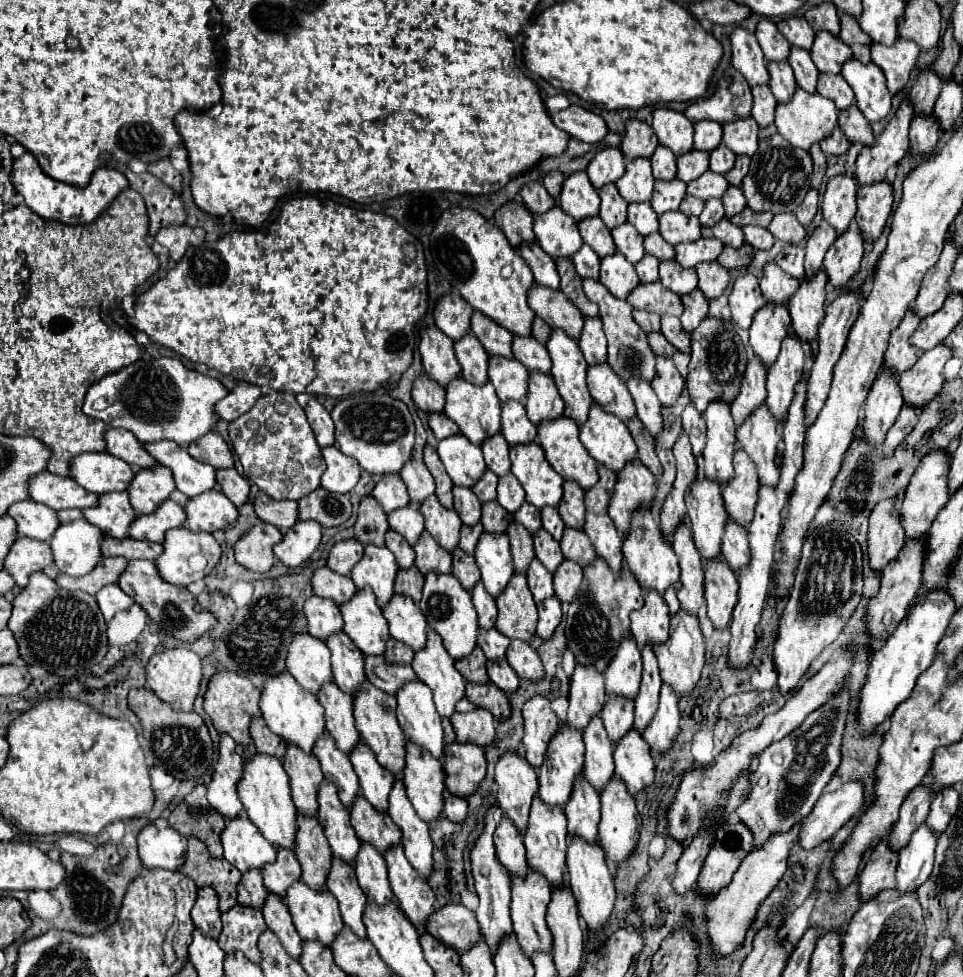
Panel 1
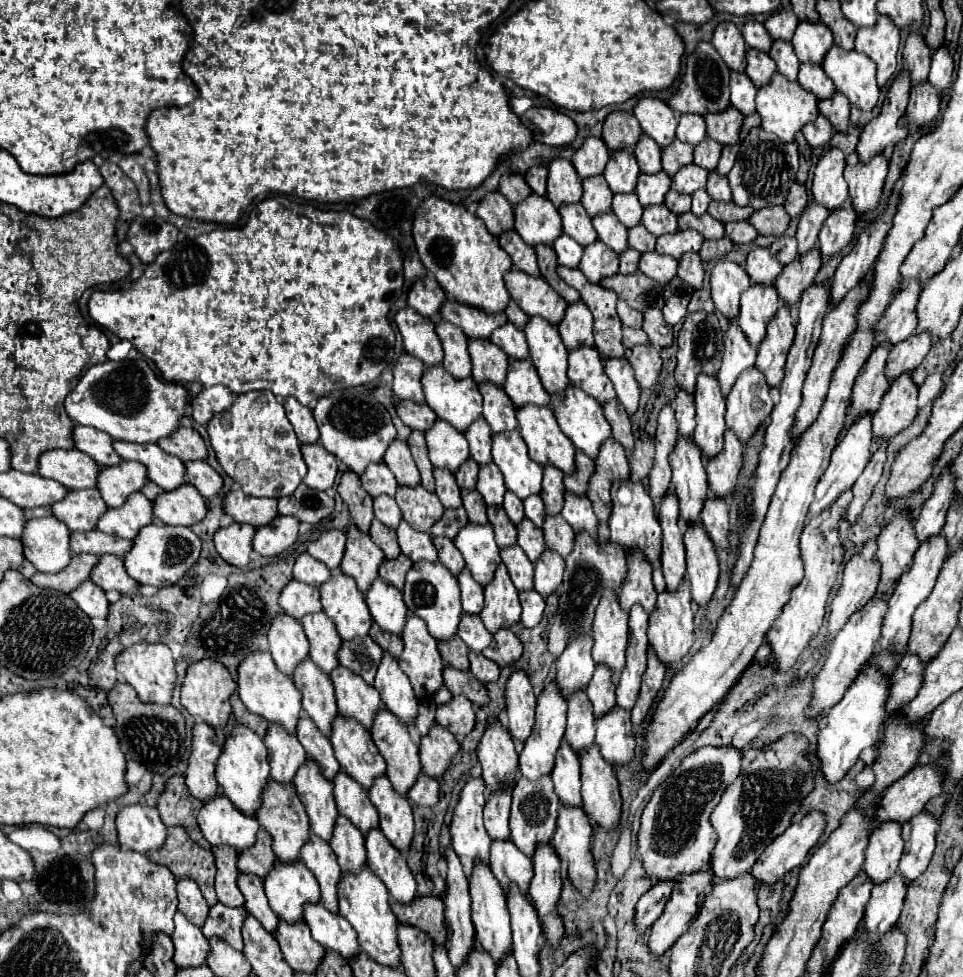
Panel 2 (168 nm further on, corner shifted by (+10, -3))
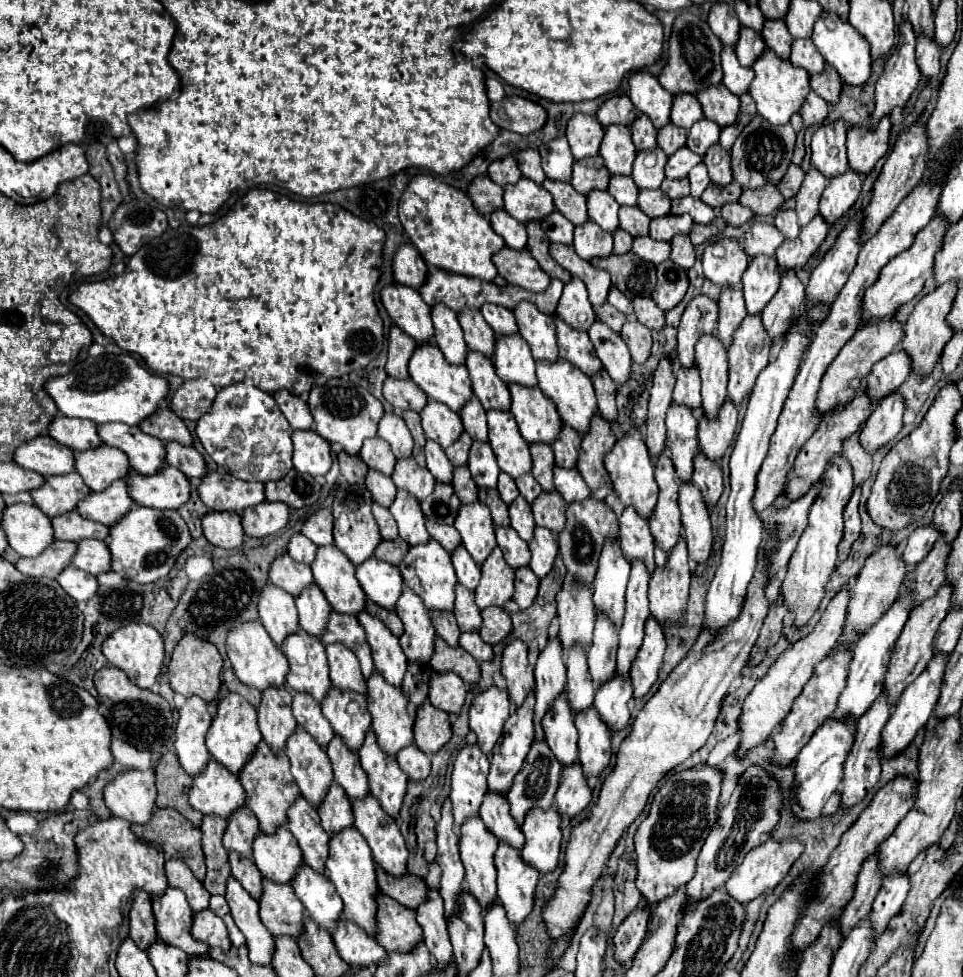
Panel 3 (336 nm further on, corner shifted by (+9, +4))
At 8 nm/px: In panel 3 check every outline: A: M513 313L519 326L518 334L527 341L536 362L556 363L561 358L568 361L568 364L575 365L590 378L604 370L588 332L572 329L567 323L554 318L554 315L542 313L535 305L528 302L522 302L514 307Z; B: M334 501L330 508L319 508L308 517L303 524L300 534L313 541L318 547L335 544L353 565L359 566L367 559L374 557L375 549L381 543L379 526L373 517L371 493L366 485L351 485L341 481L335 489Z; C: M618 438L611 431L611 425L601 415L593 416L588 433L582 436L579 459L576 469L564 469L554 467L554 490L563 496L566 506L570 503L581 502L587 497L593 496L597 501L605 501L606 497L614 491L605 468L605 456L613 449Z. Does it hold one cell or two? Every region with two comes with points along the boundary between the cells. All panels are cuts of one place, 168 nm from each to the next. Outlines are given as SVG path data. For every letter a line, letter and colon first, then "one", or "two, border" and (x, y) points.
A: two, border (555, 318), (556, 338), (559, 357)
B: two, border (331, 509), (333, 526), (334, 543)
C: two, border (576, 468), (584, 482), (591, 495)

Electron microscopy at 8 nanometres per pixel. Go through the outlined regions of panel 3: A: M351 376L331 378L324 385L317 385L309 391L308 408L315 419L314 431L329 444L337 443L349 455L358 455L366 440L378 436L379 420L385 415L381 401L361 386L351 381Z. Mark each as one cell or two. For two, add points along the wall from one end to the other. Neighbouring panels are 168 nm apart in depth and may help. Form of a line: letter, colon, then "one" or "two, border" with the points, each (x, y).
A: one

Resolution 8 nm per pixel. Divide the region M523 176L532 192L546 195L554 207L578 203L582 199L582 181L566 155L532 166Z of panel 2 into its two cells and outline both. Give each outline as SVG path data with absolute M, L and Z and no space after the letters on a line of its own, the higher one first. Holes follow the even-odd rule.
M568 156L548 160L546 196L554 207L578 203L582 199L582 181Z
M541 163L529 168L525 174L526 183L532 189L532 192L539 196L545 195L547 191L548 170L546 164Z

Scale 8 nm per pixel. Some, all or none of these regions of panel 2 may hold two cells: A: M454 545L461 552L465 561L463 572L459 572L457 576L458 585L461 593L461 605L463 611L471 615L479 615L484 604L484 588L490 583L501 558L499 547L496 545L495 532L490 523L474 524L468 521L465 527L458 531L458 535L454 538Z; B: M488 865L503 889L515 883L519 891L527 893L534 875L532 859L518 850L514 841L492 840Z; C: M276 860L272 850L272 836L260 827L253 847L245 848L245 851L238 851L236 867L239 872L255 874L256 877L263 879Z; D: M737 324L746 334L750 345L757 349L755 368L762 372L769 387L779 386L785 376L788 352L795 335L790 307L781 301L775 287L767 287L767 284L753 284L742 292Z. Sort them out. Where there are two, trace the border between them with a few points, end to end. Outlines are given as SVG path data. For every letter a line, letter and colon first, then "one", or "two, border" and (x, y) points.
A: two, border (465, 567), (472, 577), (482, 587)
B: one
C: one
D: two, border (781, 301), (775, 314), (765, 325), (765, 335), (757, 349)

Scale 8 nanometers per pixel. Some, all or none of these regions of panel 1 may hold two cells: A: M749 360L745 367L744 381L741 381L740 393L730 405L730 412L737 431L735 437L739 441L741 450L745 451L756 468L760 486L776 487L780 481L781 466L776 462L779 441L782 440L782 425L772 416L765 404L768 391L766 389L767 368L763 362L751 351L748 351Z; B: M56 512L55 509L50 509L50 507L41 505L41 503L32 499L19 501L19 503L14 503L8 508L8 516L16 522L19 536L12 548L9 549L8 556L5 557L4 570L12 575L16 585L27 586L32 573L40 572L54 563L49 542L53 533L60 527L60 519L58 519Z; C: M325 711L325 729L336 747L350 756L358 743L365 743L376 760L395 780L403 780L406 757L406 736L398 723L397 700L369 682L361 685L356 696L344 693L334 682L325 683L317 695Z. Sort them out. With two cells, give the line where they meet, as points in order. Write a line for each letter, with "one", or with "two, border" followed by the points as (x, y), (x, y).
A: two, border (764, 404), (762, 403), (756, 408), (738, 428)
B: two, border (19, 536), (29, 536), (48, 542)
C: two, border (354, 696), (352, 716), (354, 726), (361, 741)

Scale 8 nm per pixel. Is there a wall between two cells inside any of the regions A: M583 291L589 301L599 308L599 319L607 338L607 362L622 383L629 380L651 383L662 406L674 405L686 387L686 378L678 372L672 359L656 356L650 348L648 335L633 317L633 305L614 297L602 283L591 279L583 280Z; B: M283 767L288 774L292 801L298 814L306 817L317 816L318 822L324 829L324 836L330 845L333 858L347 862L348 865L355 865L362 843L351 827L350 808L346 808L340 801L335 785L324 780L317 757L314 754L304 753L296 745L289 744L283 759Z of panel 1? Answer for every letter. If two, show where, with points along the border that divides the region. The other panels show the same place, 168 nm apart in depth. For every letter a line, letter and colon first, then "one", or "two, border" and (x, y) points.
A: two, border (656, 356), (655, 375), (651, 380), (651, 384)
B: two, border (323, 779), (317, 788), (317, 815)

